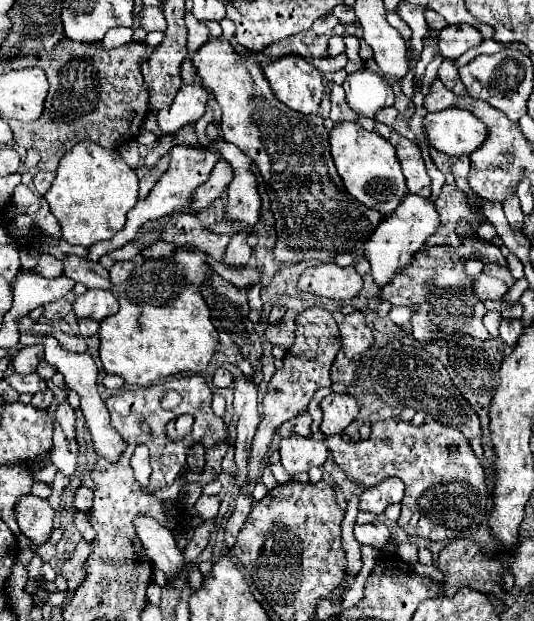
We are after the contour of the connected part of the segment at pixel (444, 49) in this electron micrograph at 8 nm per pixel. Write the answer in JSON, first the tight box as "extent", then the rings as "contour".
{"extent":[438,24,482,58],"contour":[[[452,24],[440,32],[438,50],[444,58],[460,58],[466,50],[478,46],[482,42],[482,34],[478,28],[470,24]]]}

